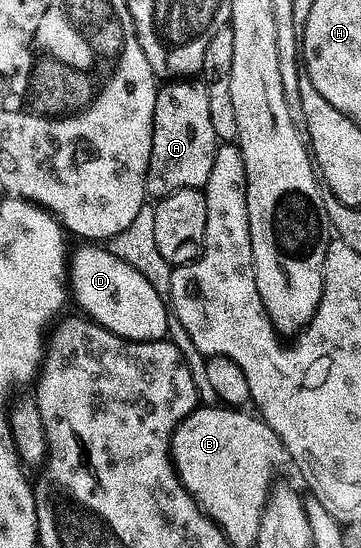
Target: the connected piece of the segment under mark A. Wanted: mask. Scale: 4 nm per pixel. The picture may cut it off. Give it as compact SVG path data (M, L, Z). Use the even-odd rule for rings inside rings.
M180 80L165 88L163 85L156 93L154 146L148 167L149 197L163 198L178 194L178 190L207 189L210 174L214 174L216 151L221 147L222 141L216 137L210 114L207 83L195 84L192 80Z

